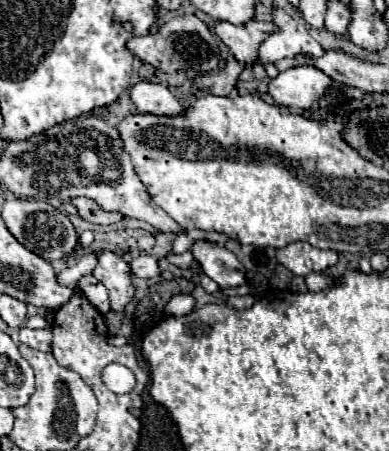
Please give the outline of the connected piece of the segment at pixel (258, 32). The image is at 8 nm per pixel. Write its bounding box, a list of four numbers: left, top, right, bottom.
[213,21,275,63]

